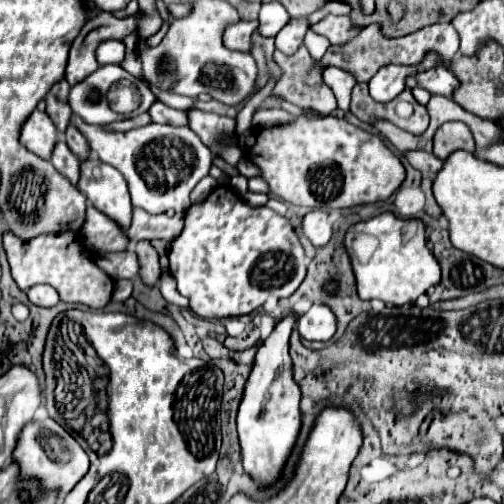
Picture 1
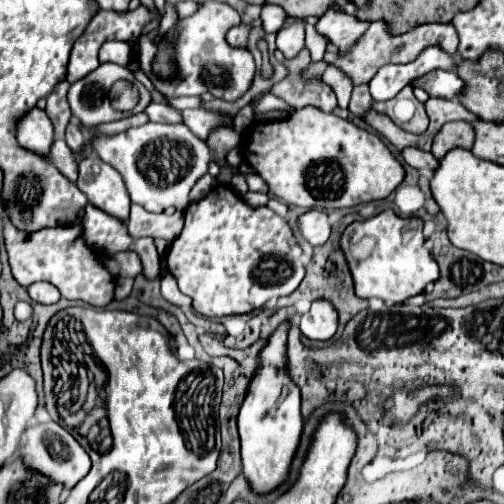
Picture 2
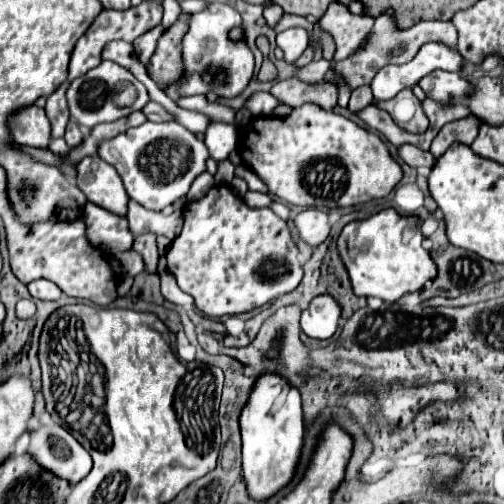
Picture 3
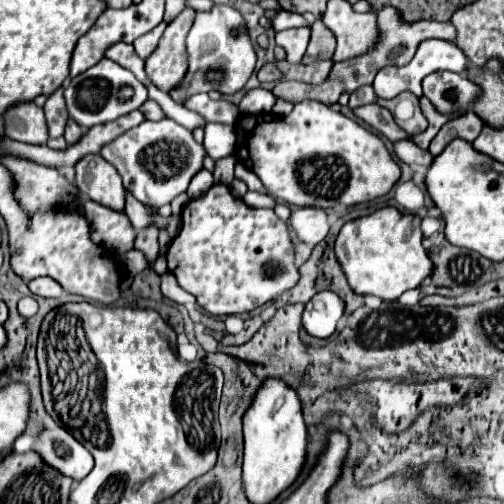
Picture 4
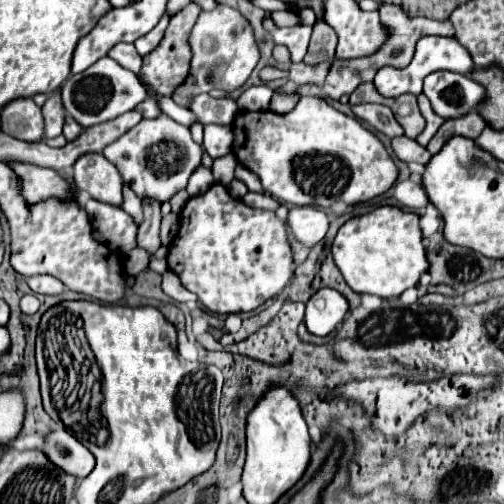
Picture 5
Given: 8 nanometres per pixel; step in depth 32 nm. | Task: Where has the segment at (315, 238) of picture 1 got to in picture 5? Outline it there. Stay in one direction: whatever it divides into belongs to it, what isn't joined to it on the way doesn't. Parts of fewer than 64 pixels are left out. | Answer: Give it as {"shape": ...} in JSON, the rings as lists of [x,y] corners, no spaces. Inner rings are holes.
{"shape":[[[292,206],[288,212],[288,226],[298,242],[314,246],[328,232],[328,216],[320,208]]]}

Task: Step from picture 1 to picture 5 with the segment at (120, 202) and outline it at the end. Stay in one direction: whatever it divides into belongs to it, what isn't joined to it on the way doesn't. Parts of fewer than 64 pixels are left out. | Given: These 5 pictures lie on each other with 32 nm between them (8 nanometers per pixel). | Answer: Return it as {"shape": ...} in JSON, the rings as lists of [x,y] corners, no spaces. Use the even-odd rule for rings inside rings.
{"shape":[[[82,154],[74,164],[74,182],[96,200],[122,204],[122,176],[104,154]]]}

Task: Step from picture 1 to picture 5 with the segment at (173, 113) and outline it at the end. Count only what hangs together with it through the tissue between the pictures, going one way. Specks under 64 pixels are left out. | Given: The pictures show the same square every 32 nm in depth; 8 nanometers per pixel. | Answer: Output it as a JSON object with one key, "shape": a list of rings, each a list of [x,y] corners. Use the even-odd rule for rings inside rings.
{"shape":[[[146,98],[142,104],[136,106],[136,112],[140,112],[146,118],[156,118],[160,114],[160,108],[158,108],[158,104],[152,98]]]}

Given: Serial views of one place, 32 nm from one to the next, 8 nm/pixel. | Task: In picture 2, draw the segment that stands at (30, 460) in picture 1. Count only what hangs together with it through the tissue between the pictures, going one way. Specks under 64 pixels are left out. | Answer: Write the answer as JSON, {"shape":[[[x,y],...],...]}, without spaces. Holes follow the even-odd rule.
{"shape":[[[46,422],[46,424],[38,424],[34,428],[26,430],[28,436],[28,444],[22,450],[22,458],[24,462],[36,470],[36,472],[44,472],[48,474],[50,480],[62,482],[66,488],[76,486],[88,472],[90,472],[90,456],[88,452],[74,440],[72,434],[68,434],[62,426],[54,424],[54,422]]]}

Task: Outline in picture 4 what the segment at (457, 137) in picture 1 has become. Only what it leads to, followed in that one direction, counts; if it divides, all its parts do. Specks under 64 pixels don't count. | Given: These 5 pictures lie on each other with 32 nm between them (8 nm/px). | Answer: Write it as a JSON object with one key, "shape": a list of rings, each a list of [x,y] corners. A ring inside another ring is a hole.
{"shape":[[[468,112],[464,116],[458,116],[454,120],[448,120],[440,128],[440,132],[434,136],[434,140],[430,142],[430,148],[428,150],[430,150],[432,156],[438,156],[452,138],[458,136],[458,138],[464,138],[464,140],[472,142],[480,134],[480,130],[482,130],[482,120],[474,112]]]}

